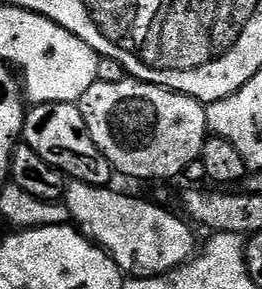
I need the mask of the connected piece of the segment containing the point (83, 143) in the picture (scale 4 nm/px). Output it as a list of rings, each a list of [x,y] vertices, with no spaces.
[[[39,102],[31,105],[26,112],[26,122],[22,126],[22,138],[25,145],[40,156],[40,160],[48,160],[52,168],[56,168],[67,179],[109,187],[116,171],[110,162],[96,148],[96,140],[92,140],[92,132],[88,132],[88,124],[84,124],[82,107],[78,102]]]

